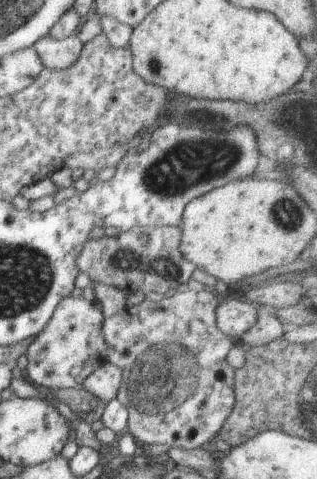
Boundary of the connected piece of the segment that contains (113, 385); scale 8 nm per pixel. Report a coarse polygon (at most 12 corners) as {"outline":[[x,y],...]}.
{"outline":[[105,362],[84,380],[92,395],[110,402],[123,371]]}

